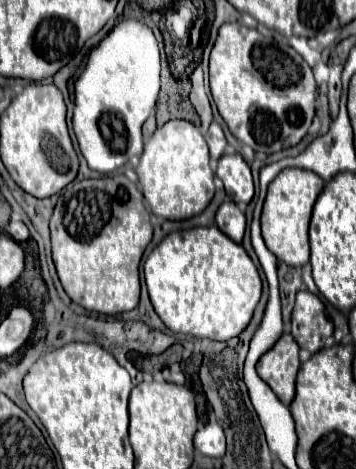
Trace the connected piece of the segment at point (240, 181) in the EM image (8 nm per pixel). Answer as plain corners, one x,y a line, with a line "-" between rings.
234,152
234,154
224,154
218,162
216,176
224,182
226,194
236,202
236,204
248,204
254,196
254,184
252,184
252,174
250,166
244,162
244,158

